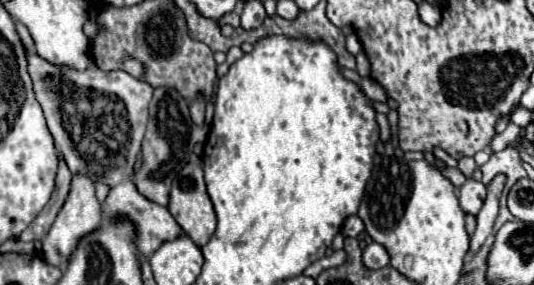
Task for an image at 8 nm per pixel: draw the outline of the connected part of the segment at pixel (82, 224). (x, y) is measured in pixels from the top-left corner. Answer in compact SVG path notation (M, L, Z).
M73 176L71 180L71 192L59 210L49 234L43 240L43 252L41 258L51 266L63 266L69 262L69 252L77 248L77 236L85 236L85 232L93 232L93 228L101 228L103 216L101 216L101 204L95 198L95 186L87 176Z

